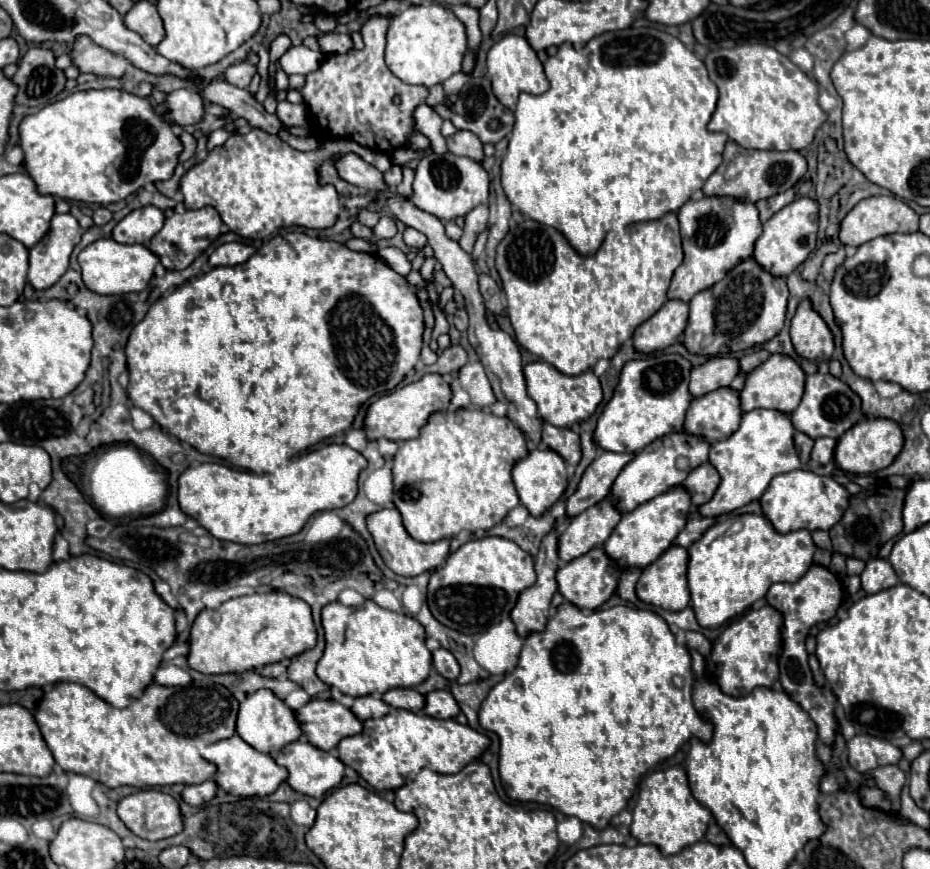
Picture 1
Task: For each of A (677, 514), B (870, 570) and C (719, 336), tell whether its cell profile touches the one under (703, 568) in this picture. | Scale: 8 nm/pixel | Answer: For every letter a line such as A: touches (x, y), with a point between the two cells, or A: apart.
A: apart
B: apart
C: apart

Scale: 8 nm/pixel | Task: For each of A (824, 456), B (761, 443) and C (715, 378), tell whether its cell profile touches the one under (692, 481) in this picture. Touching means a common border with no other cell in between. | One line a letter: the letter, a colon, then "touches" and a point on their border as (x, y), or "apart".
A: apart
B: touches (717, 485)
C: apart

